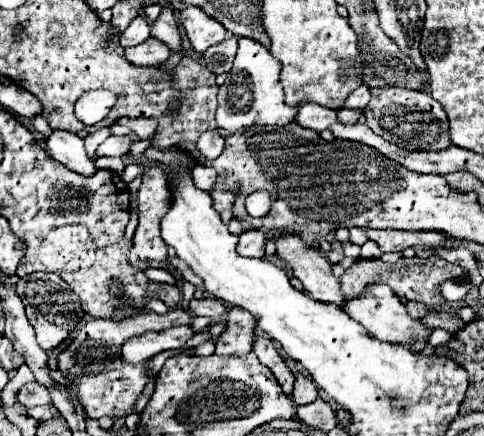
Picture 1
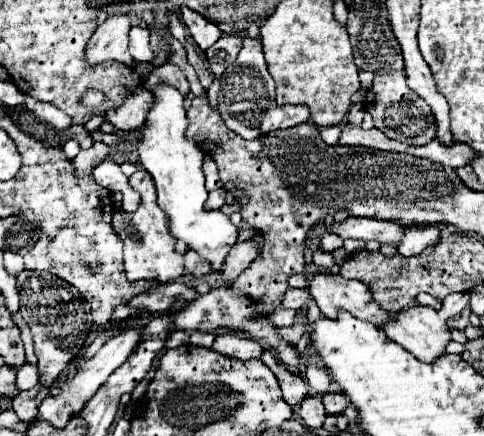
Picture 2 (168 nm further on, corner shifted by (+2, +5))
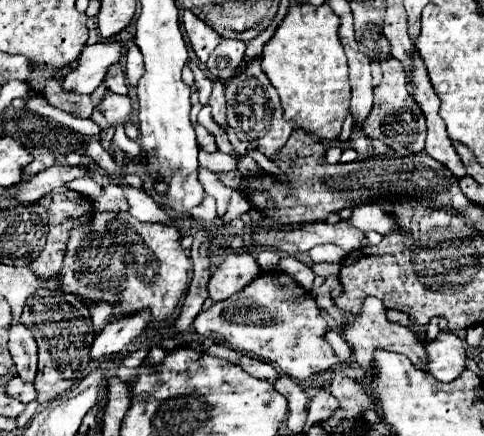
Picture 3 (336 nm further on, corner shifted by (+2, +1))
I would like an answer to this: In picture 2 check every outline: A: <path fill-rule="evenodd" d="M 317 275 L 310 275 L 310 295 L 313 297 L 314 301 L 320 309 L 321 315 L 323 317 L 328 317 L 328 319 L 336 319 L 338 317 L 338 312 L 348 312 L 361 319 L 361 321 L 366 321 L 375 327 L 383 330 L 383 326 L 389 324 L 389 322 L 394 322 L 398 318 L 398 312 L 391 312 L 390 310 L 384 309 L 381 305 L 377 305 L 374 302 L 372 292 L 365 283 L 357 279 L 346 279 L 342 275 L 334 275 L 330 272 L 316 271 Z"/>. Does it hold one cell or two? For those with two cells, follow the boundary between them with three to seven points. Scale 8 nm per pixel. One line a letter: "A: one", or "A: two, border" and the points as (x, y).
A: one

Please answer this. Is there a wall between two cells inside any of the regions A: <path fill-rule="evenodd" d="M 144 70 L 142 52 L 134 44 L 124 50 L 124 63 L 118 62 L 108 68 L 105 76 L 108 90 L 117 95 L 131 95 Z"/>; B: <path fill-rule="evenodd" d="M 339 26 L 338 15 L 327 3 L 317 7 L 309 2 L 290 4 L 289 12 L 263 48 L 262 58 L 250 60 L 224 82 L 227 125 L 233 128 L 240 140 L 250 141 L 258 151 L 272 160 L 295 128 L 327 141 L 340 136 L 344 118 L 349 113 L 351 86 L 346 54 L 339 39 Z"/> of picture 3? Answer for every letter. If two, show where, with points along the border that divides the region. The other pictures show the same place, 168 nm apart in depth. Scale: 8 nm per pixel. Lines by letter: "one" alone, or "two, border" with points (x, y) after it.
A: two, border (124, 63), (126, 83), (132, 90)
B: two, border (261, 58), (261, 69), (280, 99), (283, 115), (290, 119), (295, 127)

